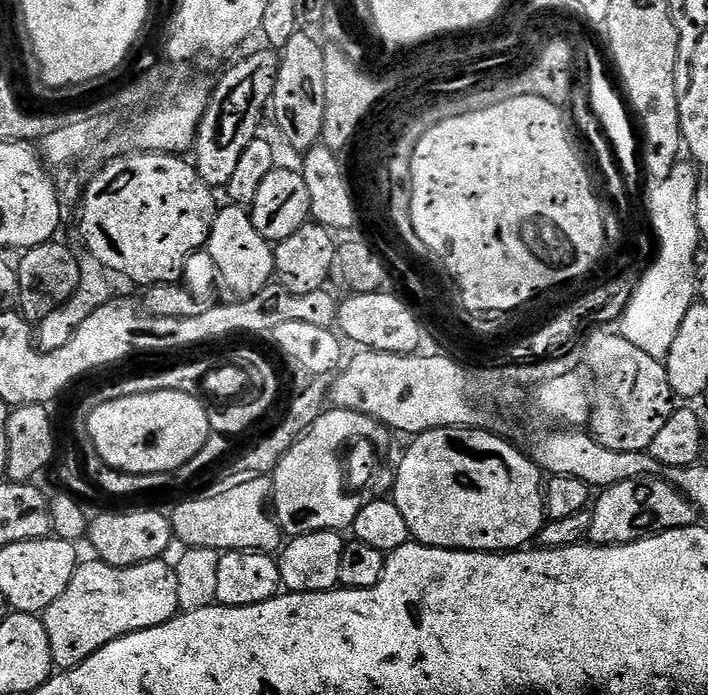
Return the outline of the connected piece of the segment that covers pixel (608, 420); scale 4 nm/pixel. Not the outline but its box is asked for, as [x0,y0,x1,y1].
[588,334,674,452]

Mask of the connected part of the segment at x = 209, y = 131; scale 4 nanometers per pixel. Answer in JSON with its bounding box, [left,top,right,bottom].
[194,51,280,190]

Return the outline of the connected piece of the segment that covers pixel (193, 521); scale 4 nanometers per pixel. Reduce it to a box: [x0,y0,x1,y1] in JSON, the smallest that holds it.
[170,474,282,554]

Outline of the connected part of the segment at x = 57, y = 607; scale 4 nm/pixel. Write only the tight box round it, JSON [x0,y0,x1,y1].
[42,558,180,670]

